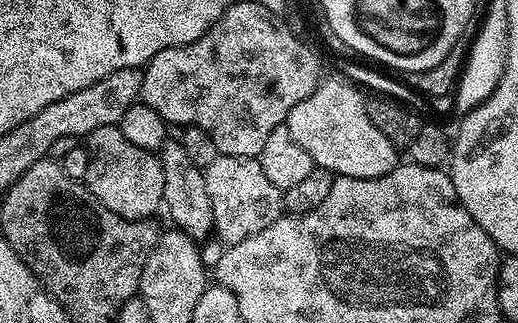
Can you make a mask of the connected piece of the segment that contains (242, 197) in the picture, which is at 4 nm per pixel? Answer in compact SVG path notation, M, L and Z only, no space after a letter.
M218 154L203 172L205 189L209 189L209 202L213 205L214 238L224 245L240 243L261 229L269 229L273 221L284 214L283 192L261 169L258 158L246 159Z

